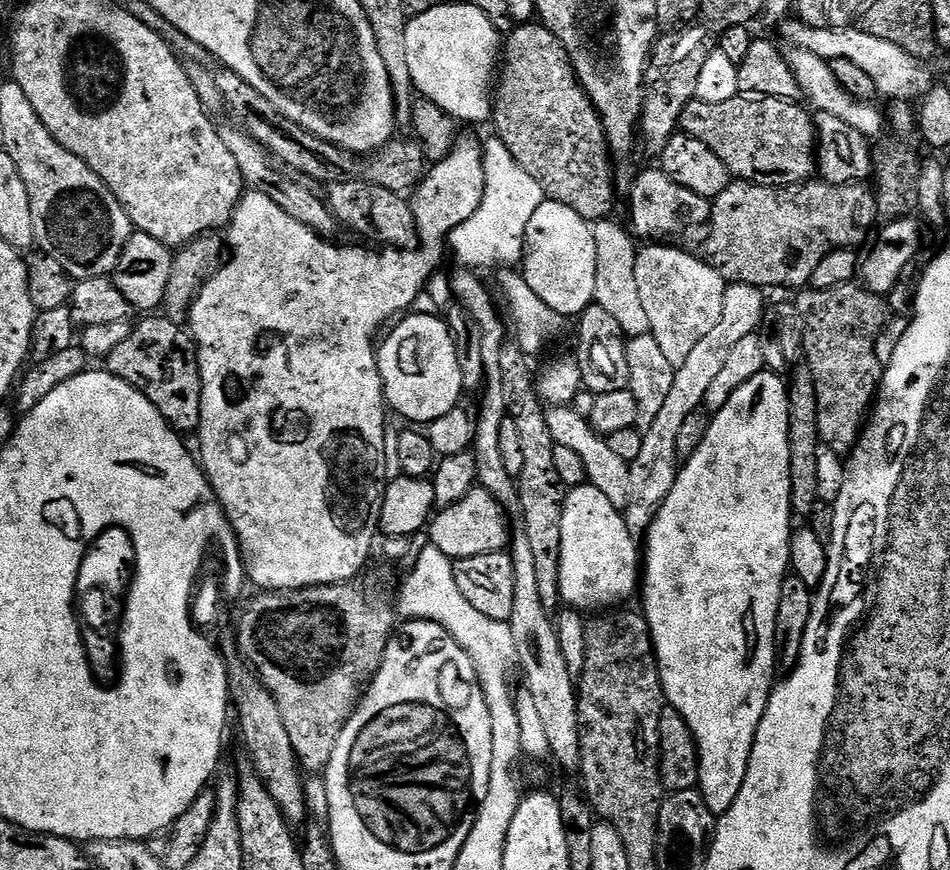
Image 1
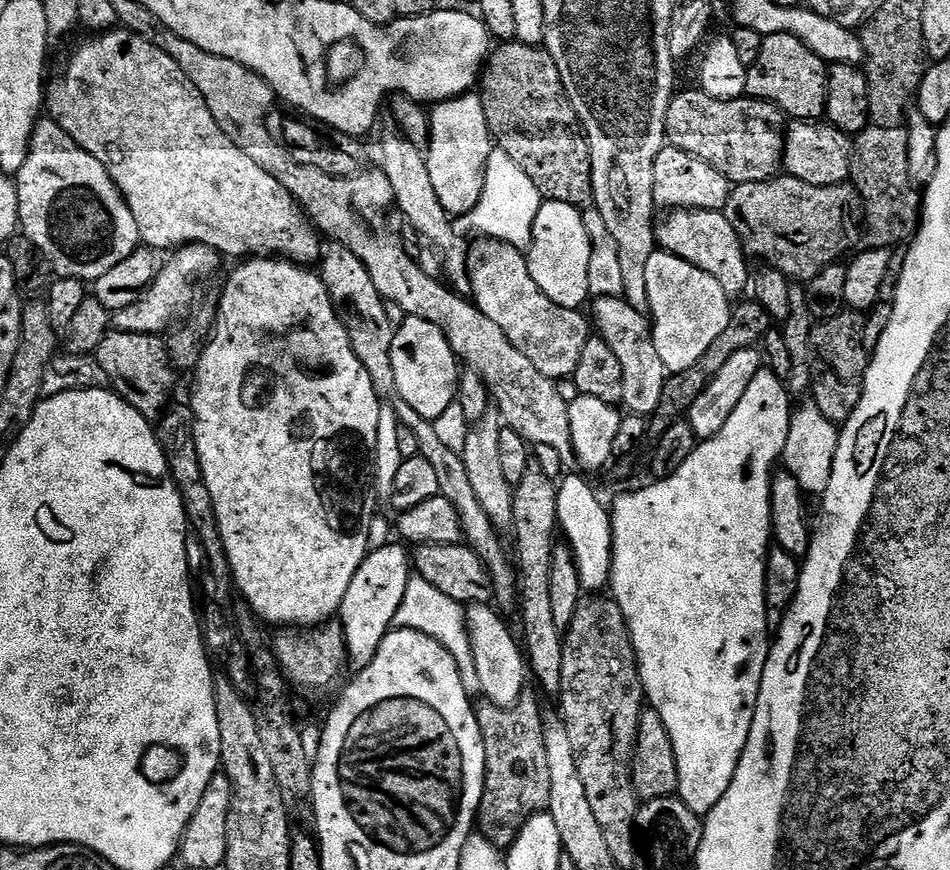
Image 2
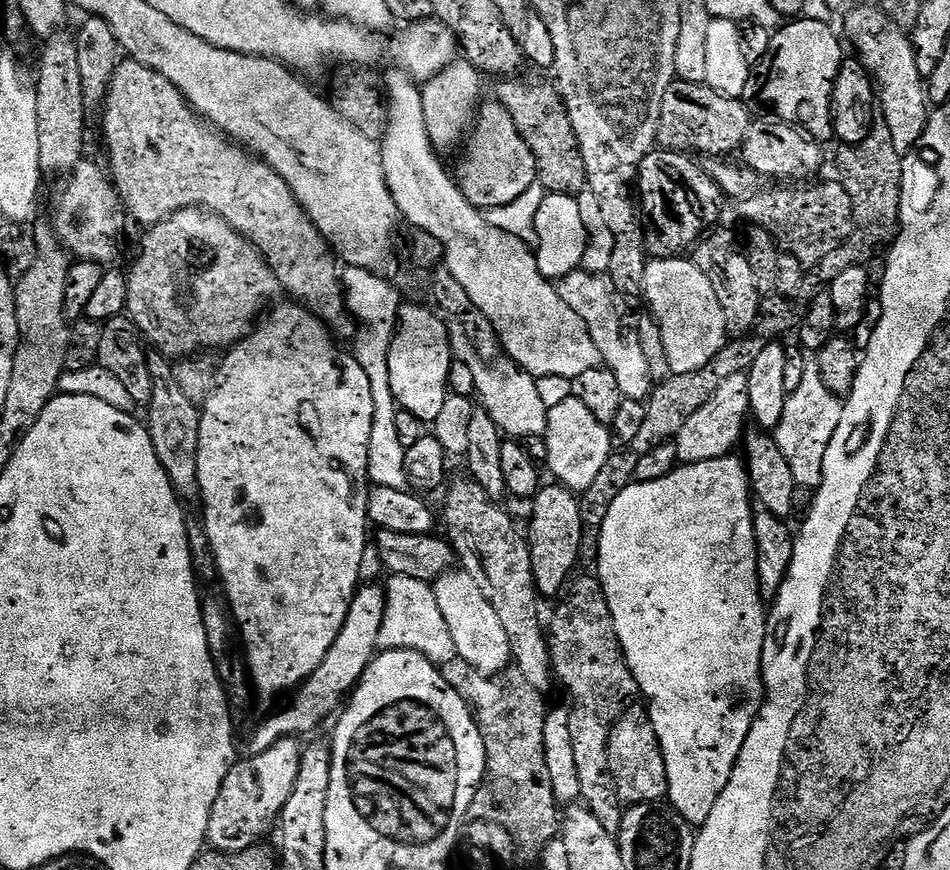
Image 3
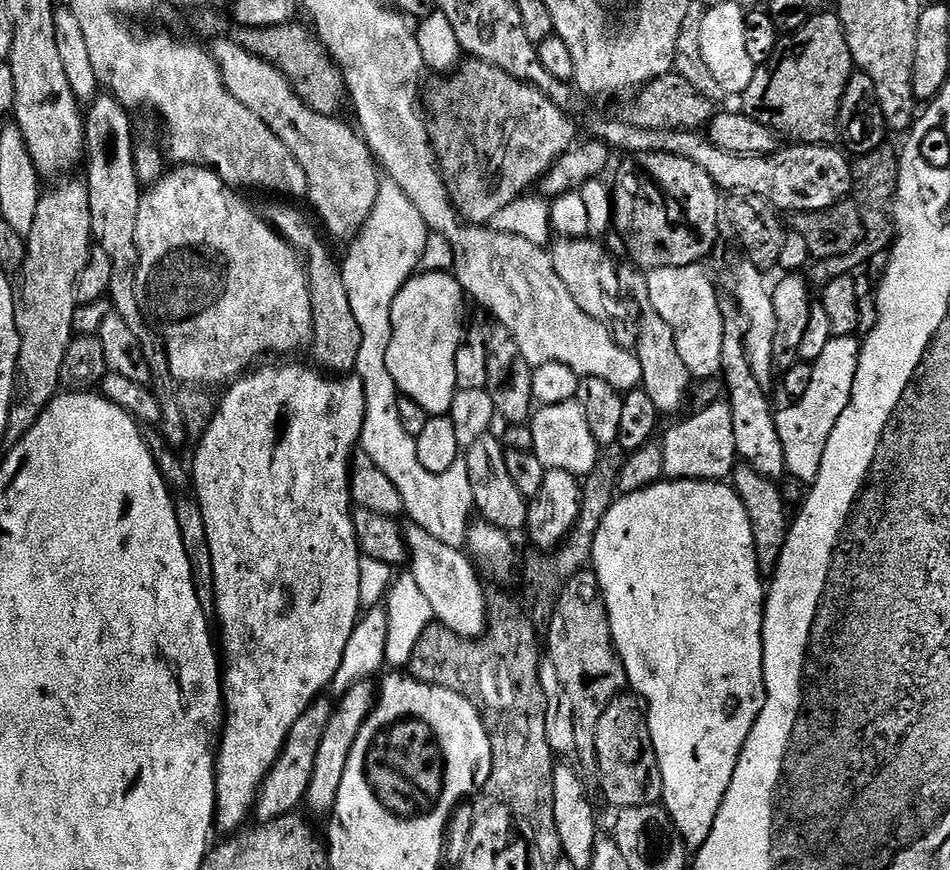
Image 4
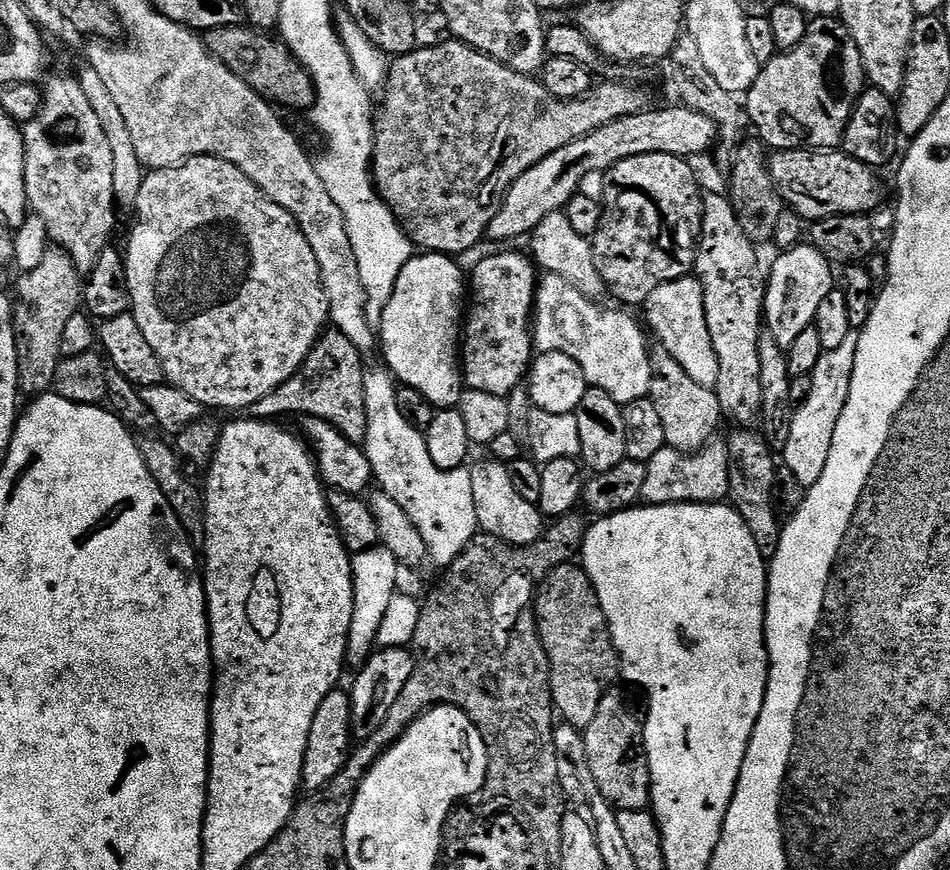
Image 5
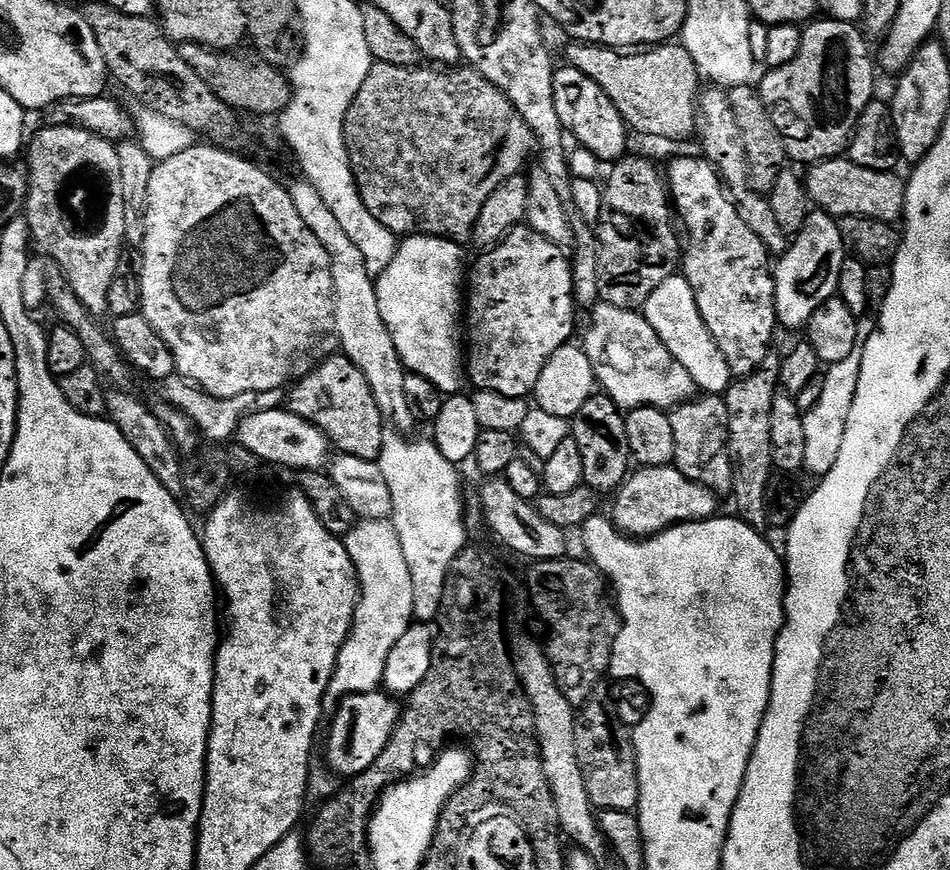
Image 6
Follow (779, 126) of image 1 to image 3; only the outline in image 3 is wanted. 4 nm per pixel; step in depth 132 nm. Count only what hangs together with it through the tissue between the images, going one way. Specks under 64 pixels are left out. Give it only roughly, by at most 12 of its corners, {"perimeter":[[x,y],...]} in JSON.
{"perimeter":[[675,79],[659,147],[739,153],[754,123],[743,99]]}

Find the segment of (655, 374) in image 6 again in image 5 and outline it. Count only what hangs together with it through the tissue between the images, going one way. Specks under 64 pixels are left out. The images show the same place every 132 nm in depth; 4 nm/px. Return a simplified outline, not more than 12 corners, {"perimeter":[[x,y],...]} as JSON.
{"perimeter":[[561,276],[536,289],[534,348],[581,364],[621,406],[652,390],[631,311]]}

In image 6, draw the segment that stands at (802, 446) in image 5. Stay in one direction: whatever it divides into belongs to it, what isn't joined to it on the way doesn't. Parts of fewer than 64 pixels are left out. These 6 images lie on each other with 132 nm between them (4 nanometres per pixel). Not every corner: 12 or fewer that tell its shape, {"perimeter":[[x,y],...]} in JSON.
{"perimeter":[[861,319],[854,351],[827,365],[804,413],[803,471],[822,478],[838,462],[858,394],[862,354],[876,320]]}

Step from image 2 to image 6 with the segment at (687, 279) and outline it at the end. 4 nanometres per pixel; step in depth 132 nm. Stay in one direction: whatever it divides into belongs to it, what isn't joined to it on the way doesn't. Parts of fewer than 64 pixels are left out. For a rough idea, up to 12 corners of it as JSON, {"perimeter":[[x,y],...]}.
{"perimeter":[[683,274],[642,314],[704,394],[734,377]]}

